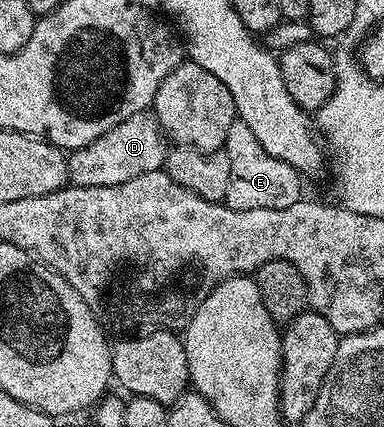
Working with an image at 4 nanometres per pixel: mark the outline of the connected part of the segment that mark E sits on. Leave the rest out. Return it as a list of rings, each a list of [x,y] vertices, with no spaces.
[[[236,120],[229,128],[225,147],[231,167],[229,168],[229,192],[225,205],[234,210],[252,210],[253,208],[289,208],[304,197],[304,179],[285,160],[269,156],[261,146],[261,140],[253,136],[249,124]]]

